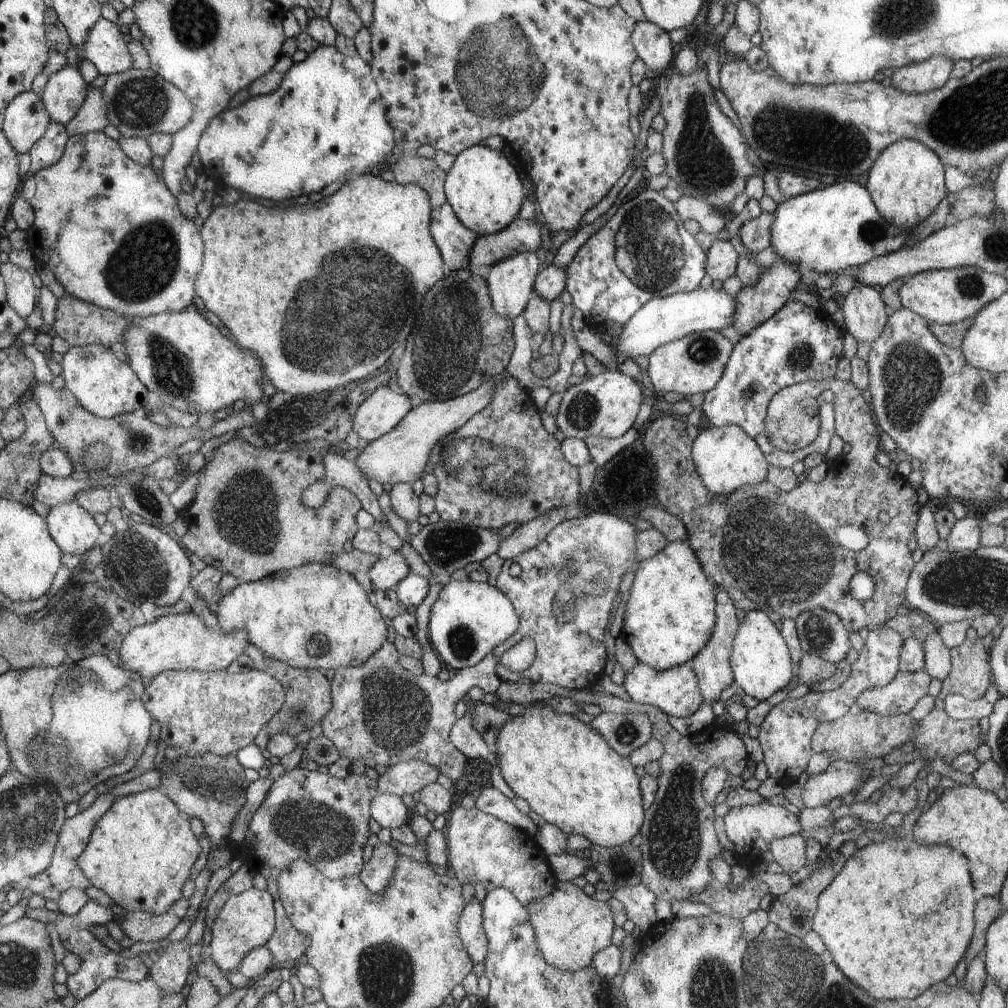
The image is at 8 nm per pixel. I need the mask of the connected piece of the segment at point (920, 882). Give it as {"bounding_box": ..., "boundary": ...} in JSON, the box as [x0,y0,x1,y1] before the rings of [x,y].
{"bounding_box":[812,837,978,999],"boundary":[[[888,837],[884,842],[870,844],[864,848],[857,849],[846,861],[843,871],[835,877],[835,880],[820,894],[817,910],[812,919],[814,932],[827,947],[828,959],[832,960],[838,968],[859,988],[864,989],[876,999],[914,999],[921,996],[928,988],[937,983],[946,981],[954,973],[955,967],[964,959],[968,951],[975,930],[975,905],[978,898],[964,856],[955,849],[943,845],[920,845],[912,838]]]}

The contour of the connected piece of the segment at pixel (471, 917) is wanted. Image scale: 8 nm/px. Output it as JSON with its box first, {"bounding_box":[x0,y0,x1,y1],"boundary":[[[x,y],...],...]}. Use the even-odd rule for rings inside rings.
{"bounding_box":[459,897,488,965],"boundary":[[[474,897],[468,902],[467,909],[459,920],[459,932],[466,946],[466,952],[475,960],[476,965],[484,962],[488,949],[488,940],[482,922],[483,909],[481,903]]]}

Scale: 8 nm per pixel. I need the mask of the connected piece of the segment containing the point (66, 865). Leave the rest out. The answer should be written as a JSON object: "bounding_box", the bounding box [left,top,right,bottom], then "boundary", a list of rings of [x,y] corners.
{"bounding_box":[24,792,115,902],"boundary":[[[109,792],[98,795],[90,808],[86,808],[86,810],[82,810],[82,812],[76,814],[74,817],[68,817],[65,820],[62,829],[59,831],[57,844],[53,853],[53,861],[50,866],[24,885],[30,889],[33,895],[42,896],[46,901],[55,900],[57,902],[62,892],[65,892],[68,888],[73,887],[84,891],[90,885],[88,878],[83,876],[82,870],[78,867],[77,859],[86,849],[89,837],[94,831],[98,820],[110,809],[110,806],[115,802],[115,798]]]}

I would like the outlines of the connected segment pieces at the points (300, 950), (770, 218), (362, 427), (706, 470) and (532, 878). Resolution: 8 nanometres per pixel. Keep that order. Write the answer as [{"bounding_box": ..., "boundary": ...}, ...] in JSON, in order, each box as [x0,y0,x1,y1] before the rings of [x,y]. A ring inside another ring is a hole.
[{"bounding_box":[265,878,311,967],"boundary":[[[266,878],[267,892],[275,898],[274,906],[276,913],[275,935],[268,940],[265,945],[272,954],[274,964],[283,967],[285,965],[294,965],[295,960],[305,955],[310,947],[311,939],[309,934],[300,933],[285,914],[280,901],[277,900],[277,894],[274,893],[274,878]]]},{"bounding_box":[739,212,775,254],"boundary":[[[762,212],[760,216],[746,222],[739,230],[742,245],[748,252],[758,254],[773,244],[771,228],[775,222],[773,214]]]},{"bounding_box":[353,385,413,443],"boundary":[[[391,385],[380,386],[360,404],[354,416],[353,431],[360,439],[372,443],[397,427],[413,407],[406,394]]]},{"bounding_box":[693,425,770,495],"boundary":[[[739,425],[709,427],[695,439],[693,460],[699,476],[711,493],[727,495],[745,485],[762,483],[767,479],[770,464],[760,445]]]},{"bounding_box":[444,805,557,906],"boundary":[[[460,805],[450,814],[444,834],[448,848],[448,861],[456,874],[456,879],[464,885],[476,885],[481,882],[487,892],[503,887],[514,893],[524,906],[532,900],[549,896],[554,891],[557,880],[548,865],[546,854],[537,846],[534,838],[522,829],[508,825],[498,817],[481,812],[476,806],[471,810],[466,810]]]}]

